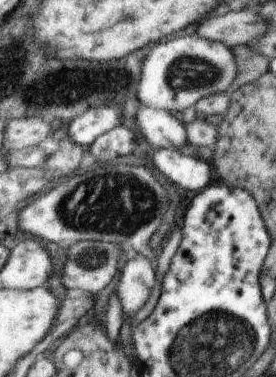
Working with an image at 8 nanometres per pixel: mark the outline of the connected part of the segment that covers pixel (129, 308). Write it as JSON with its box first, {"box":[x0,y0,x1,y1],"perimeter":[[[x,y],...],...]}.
{"box":[115,255,155,320],"perimeter":[[[143,255],[123,260],[122,277],[115,290],[121,302],[123,320],[133,318],[146,304],[155,282],[155,268],[152,261]]]}

